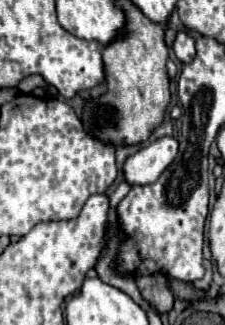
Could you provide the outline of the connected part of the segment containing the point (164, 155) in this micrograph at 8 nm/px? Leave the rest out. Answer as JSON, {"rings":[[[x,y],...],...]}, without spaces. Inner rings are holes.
{"rings":[[[165,136],[149,144],[147,148],[139,150],[131,158],[127,158],[123,172],[125,180],[135,186],[135,184],[151,184],[159,178],[159,174],[175,160],[179,150],[179,142],[173,136]]]}

